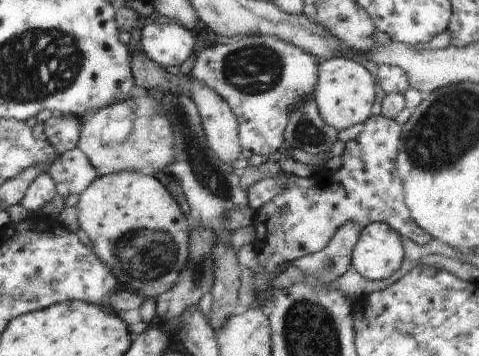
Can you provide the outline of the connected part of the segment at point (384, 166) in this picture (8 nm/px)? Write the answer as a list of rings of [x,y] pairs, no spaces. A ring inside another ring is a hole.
[[[371,115],[363,123],[364,130],[359,136],[345,143],[342,166],[329,181],[320,180],[317,174],[309,177],[286,174],[287,181],[283,191],[250,215],[249,221],[256,230],[256,258],[263,268],[262,274],[277,274],[279,269],[276,268],[283,262],[294,262],[300,256],[320,252],[330,242],[335,232],[347,222],[355,222],[362,228],[372,223],[386,223],[400,236],[410,238],[416,244],[430,242],[431,236],[418,227],[410,216],[405,203],[403,184],[395,169],[401,125],[396,123],[395,119],[387,119],[382,115]]]

